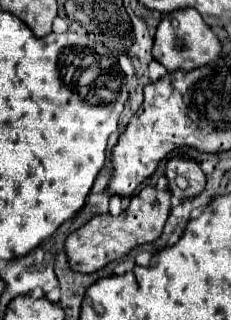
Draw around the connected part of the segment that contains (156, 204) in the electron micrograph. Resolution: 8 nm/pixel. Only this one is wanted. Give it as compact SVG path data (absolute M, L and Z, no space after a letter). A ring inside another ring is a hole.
M145 186L139 194L131 198L131 204L121 216L117 218L111 214L93 216L85 226L71 232L69 238L65 240L65 254L67 254L71 270L83 272L83 274L97 272L109 262L115 262L127 256L135 246L157 240L169 216L169 200L171 200L169 190L159 192L155 186Z

